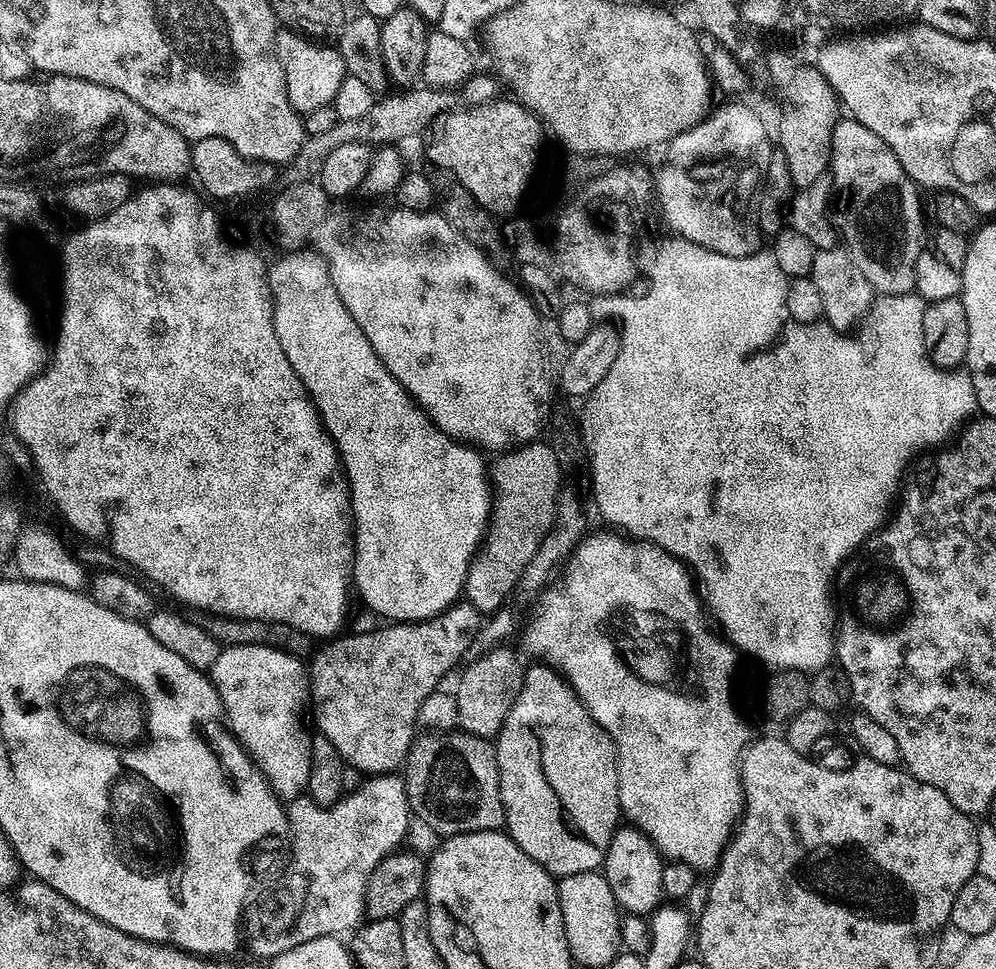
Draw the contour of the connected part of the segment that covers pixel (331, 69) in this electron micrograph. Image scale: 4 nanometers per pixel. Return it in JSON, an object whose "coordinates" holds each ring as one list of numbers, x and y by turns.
{"coordinates":[[280,30,276,33,276,53,278,62,282,62,282,74,286,74,286,94,290,98,290,106,294,106,296,112,303,114,318,110,318,106,331,104,346,75,342,54,336,46,325,46,307,40,297,32]]}

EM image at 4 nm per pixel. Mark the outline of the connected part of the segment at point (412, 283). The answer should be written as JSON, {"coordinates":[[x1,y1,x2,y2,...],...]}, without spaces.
{"coordinates":[[391,206,392,208,352,208,349,212,336,212,336,210,329,211,328,216,316,228,316,235,314,237,315,251,319,252,320,257,328,263,328,273,334,282,334,290,338,290,338,298,342,302,342,306,346,306,346,310,350,310,350,314,354,318,354,322,358,322,358,326,362,326,362,334,366,334,366,342,370,342,370,346,374,346,374,354,378,354,380,361,386,366,386,370,390,370,390,374,398,383,408,391,409,396,420,405,428,417,436,423,436,428,442,430,449,438,459,443,469,446,475,446,477,449,485,450,489,448,492,454,500,454,505,450,518,448,526,444,531,444,537,439,536,436,545,431,546,421,549,419,548,411,552,408,552,388,554,392,554,384,548,381,548,372,544,369,544,352,540,349,540,324,542,318,536,313,536,308,528,300,528,294,523,287,515,279,507,280,503,276,501,269,493,264,491,260,485,256,482,250,478,250,478,246,474,246,474,242,470,242,462,234,458,234,458,230,454,230,454,226,450,226,450,222,446,222,446,218,441,216,439,211,429,210,426,212,415,212,414,210,406,210,399,206]]}

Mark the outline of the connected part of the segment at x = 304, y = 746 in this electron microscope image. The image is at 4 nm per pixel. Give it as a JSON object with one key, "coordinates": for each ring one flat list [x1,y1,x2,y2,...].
{"coordinates":[[224,646,221,647,220,653,218,654,218,658,214,662,214,666,210,670,210,679,212,681,212,684,216,687,218,690,218,694,220,695,220,701,222,702,222,706,224,707,224,719,232,733,233,736,236,737,236,741,240,743,240,747,244,749,245,752,247,752,248,756,255,762,256,767,260,769,261,774,264,775,264,779,268,781,268,785,271,786,273,792,276,793,277,796,280,797,281,801,287,802,290,800,295,800,297,796,301,795,307,789,308,787,308,779,310,778,310,766,312,765,312,742,310,739,310,732,307,732,306,729,304,729,304,712,306,716,306,709,309,707,310,704,310,681,308,678,308,670,305,664,305,661,301,659,301,657,298,656,291,656,290,654,286,654,282,650,274,650,270,646]]}

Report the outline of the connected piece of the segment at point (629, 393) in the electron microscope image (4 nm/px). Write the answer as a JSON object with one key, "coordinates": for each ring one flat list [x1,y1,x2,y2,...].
{"coordinates":[[671,239,661,242,660,249,657,250,656,257,652,260,652,281,649,282,648,289,641,296,620,294,615,297,616,316,620,319,620,324,618,323,618,331,620,333,618,358,614,358,610,370,606,370,606,378,602,378,602,382,592,392,591,396,583,401,584,417,579,417,578,427,582,433,583,447,586,449,586,460,588,456,588,464,592,467,592,496,596,499,597,510,612,523,609,525,613,529,623,529,629,537,637,540,647,540,650,544,657,544,659,548,666,550,672,556,677,556,679,560,684,561,688,565,689,569,694,573,695,579,702,585,702,596,706,601,707,611,711,613,714,620,714,615,716,615,717,621,715,620,715,623,718,625,719,631,723,633,733,648,739,650,743,655,745,652,746,655,753,656,754,659,761,660,764,664,769,664,769,669,789,668,795,672,811,674,819,670,819,668,829,667,834,660,836,650,835,631,838,623,837,617,834,615,834,581,837,579,842,565,857,549,863,546,866,541,872,539,884,527,889,519,890,509,901,491,900,479,903,478,904,471,908,468,908,463,919,452,924,452,927,448,937,447,936,449,939,449,941,446,947,445,963,429,964,425,977,415,978,409,974,386,967,371,939,368,934,362,930,362,930,358,926,354,924,339,922,338,922,314,924,313,926,302,915,290,903,292,901,296,877,295,873,299,872,307,868,310,868,315,860,321,854,334,845,334,843,331,833,328,827,322,803,324,802,322,794,322,794,318,790,318,790,310,786,310,786,290,788,289,789,279,782,274,782,270,778,270,778,262,774,262,771,251,761,250,753,254,753,256,730,258,726,254,718,254,717,252,706,250,689,240]]}

